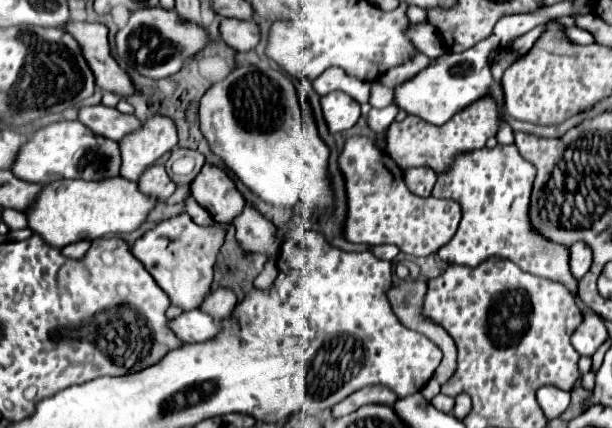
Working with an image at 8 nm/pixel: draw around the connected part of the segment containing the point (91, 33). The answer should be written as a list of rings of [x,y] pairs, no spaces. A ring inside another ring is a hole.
[[[73,22],[73,24],[67,24],[65,30],[71,36],[75,36],[75,40],[85,50],[85,58],[89,60],[89,66],[93,68],[97,86],[101,90],[115,92],[125,98],[137,94],[137,88],[135,88],[131,76],[111,56],[111,48],[109,48],[109,40],[107,40],[109,30],[105,24]]]

